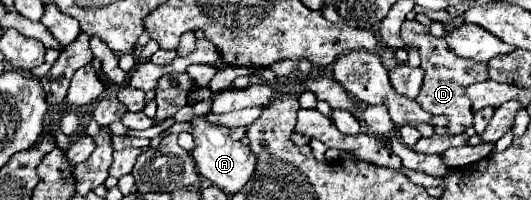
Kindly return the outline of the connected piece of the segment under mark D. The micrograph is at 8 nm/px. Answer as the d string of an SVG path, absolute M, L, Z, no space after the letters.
M405 21L401 27L401 37L403 37L403 41L409 41L411 45L417 47L417 51L421 55L421 67L425 69L423 87L421 87L419 95L415 97L415 101L421 103L421 107L425 111L429 111L431 115L447 117L449 135L463 133L467 127L473 125L473 109L471 109L469 99L465 97L465 89L471 83L487 79L487 63L477 63L473 59L461 59L457 55L453 55L453 59L451 59L445 39L431 35L429 27L421 25L419 21Z

